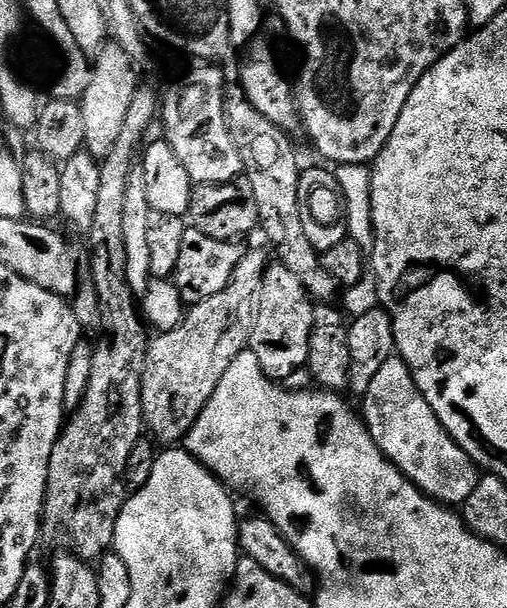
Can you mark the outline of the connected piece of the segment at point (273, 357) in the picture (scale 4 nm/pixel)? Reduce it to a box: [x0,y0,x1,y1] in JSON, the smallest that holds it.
[248,262,315,381]

